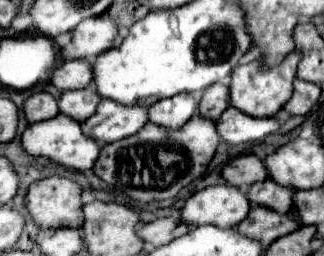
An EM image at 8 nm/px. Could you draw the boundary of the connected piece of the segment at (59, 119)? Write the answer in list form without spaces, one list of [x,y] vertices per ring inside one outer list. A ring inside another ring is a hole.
[[[57,114],[55,118],[49,118],[43,122],[29,124],[25,128],[25,132],[21,134],[21,146],[31,156],[49,158],[65,168],[79,170],[79,172],[93,168],[93,164],[97,160],[97,152],[99,152],[99,144],[81,132],[81,124],[63,114]]]

